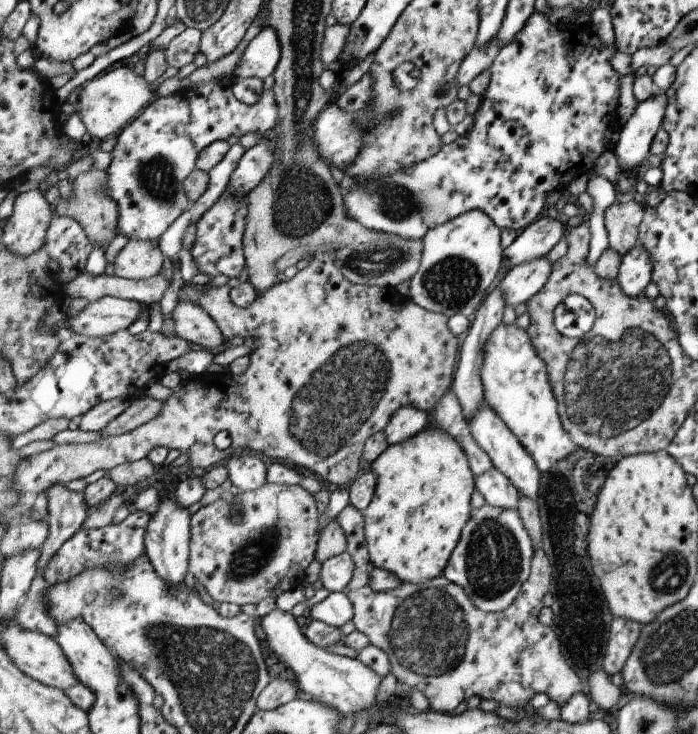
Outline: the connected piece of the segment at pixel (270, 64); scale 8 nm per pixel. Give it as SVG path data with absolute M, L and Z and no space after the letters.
M266 24L247 45L236 66L234 77L269 78L281 62L281 40L273 26Z

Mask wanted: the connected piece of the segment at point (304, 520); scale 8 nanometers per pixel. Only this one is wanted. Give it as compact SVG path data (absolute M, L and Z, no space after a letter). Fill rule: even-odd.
M265 483L261 488L254 491L242 492L234 497L232 501L218 499L210 505L201 507L191 518L191 540L190 540L190 572L197 579L211 595L211 597L219 603L235 603L239 606L245 604L254 604L257 606L261 600L265 598L279 598L285 594L287 590L293 590L296 587L306 585L307 582L307 568L313 562L314 554L317 554L318 545L320 542L321 526L320 526L320 508L317 504L316 497L313 493L307 492L305 488L300 485L295 486L281 486L278 484ZM233 508L239 508L239 520L233 518Z

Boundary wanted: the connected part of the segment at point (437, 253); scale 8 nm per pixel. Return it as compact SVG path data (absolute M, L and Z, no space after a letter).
M477 209L431 229L423 239L421 266L412 278L408 294L427 310L448 317L463 314L472 319L502 276L505 258L502 229L489 214Z

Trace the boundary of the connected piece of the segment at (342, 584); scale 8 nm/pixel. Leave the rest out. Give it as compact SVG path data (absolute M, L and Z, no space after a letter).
M349 551L329 558L322 563L320 580L329 592L344 592L355 576L356 563Z

